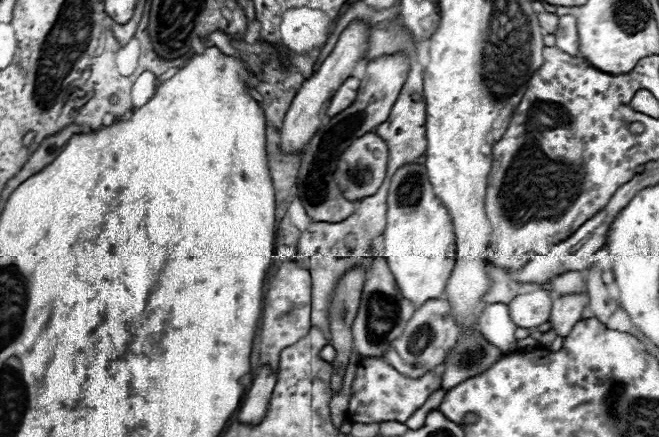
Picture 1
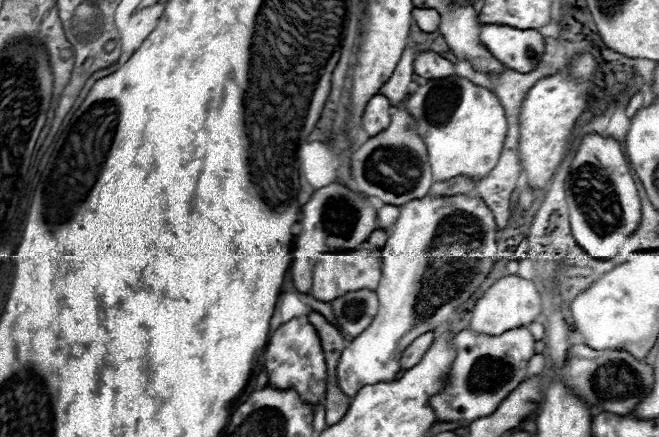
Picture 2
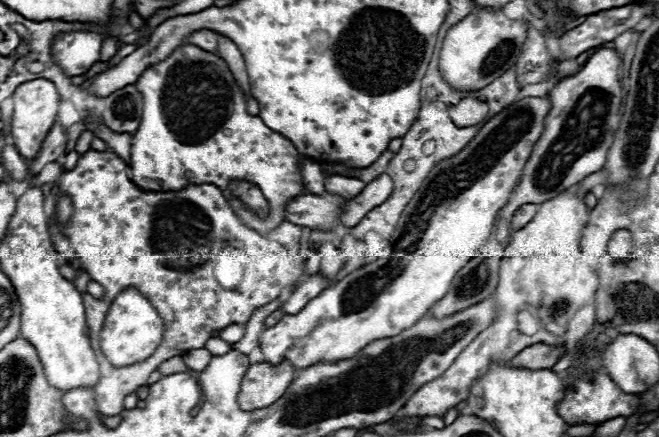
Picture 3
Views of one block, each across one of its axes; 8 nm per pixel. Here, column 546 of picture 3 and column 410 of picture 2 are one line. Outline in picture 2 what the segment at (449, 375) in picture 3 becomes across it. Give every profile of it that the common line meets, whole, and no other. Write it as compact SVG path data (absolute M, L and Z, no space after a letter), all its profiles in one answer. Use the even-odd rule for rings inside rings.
M426 194L424 198L416 198L400 206L400 216L388 230L388 240L382 248L382 278L376 288L380 300L378 314L374 316L372 324L360 336L356 336L350 346L344 348L340 354L340 364L336 366L338 384L346 396L354 398L358 390L368 384L392 382L400 372L400 356L404 348L408 348L416 336L436 330L462 302L476 292L496 262L496 232L498 228L492 210L484 204L484 200L480 200L480 196Z

